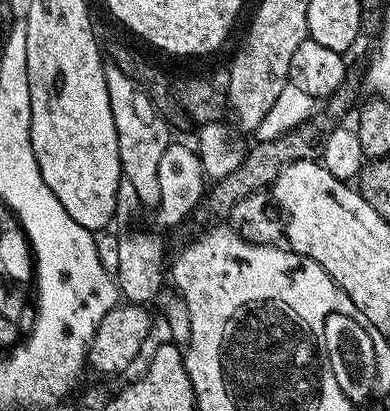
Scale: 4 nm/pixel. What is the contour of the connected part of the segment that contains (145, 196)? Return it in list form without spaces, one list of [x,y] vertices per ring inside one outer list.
[[[109,61],[105,63],[107,97],[111,97],[111,113],[115,117],[115,133],[119,133],[119,161],[122,176],[132,182],[136,188],[138,201],[149,209],[156,208],[161,190],[159,189],[159,161],[168,149],[171,136],[171,123],[164,119],[156,103],[123,69]]]

